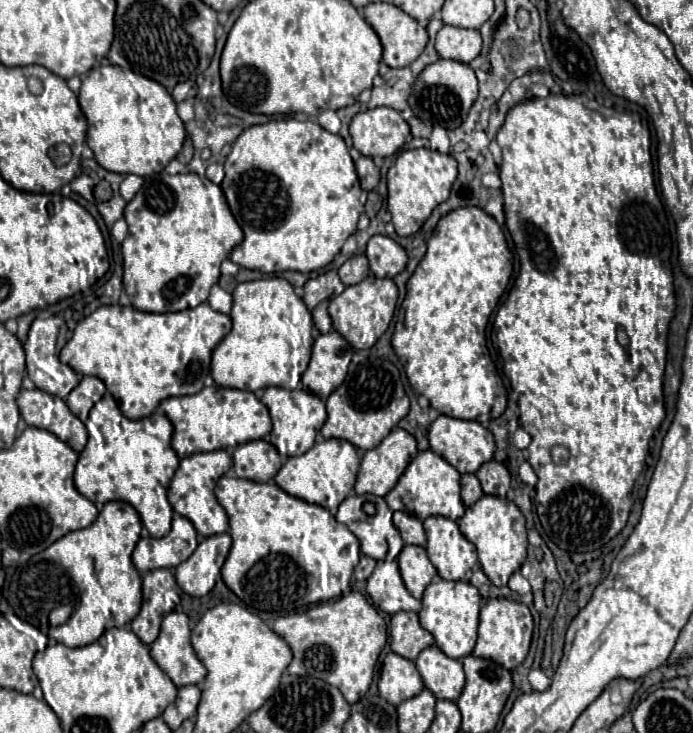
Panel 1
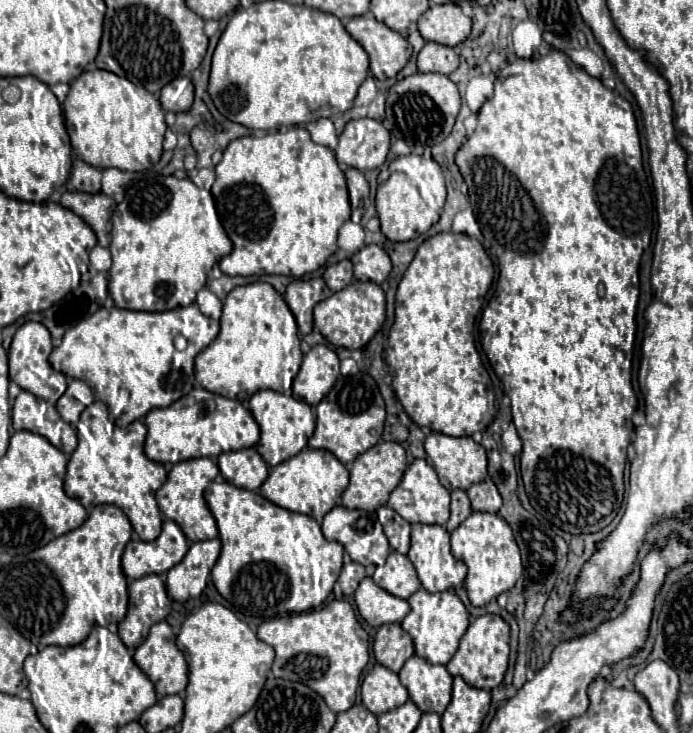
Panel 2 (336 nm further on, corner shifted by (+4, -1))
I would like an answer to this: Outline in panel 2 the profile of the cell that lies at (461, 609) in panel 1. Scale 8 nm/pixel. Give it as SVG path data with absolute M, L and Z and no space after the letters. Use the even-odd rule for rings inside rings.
M419 588L407 602L411 612L401 622L401 628L413 638L415 654L425 658L429 664L447 664L457 652L459 640L469 626L469 612L465 610L463 602L451 590L431 594L425 588Z

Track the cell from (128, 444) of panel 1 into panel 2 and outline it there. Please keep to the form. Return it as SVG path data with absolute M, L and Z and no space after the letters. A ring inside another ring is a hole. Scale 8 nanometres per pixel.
M97 400L87 406L77 422L79 444L67 464L65 494L79 500L85 510L91 510L99 504L119 506L127 514L141 540L155 540L161 530L161 512L155 502L155 492L167 480L167 470L163 464L145 456L145 436L147 428L143 422L137 420L127 428L117 428L113 422L109 422L107 406L103 402Z

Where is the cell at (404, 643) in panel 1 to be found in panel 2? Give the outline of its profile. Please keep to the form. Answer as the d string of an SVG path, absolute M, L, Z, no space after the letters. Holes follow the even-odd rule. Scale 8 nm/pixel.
M383 624L373 640L373 654L379 664L399 672L401 666L415 654L411 636L399 624Z

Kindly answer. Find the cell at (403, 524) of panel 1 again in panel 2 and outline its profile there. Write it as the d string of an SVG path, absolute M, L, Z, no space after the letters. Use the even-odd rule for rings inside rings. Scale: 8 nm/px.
M381 506L377 510L377 518L383 526L383 532L389 540L389 546L399 552L399 554L407 554L409 550L409 522L403 520L395 510L391 510L389 506Z

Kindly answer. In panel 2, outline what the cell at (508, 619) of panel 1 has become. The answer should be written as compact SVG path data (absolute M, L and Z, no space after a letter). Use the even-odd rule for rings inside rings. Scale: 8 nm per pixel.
M481 616L463 634L459 650L447 664L447 670L451 676L461 676L473 688L493 690L503 682L507 660L509 660L509 624L501 616Z

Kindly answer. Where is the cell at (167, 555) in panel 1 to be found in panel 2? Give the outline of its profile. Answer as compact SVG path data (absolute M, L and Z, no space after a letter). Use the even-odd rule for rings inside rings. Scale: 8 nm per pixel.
M163 522L161 534L153 542L129 542L125 546L121 568L127 578L141 578L147 574L165 574L183 560L189 542L183 530L171 522Z

